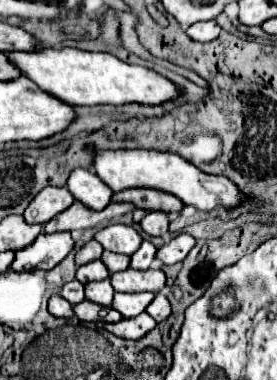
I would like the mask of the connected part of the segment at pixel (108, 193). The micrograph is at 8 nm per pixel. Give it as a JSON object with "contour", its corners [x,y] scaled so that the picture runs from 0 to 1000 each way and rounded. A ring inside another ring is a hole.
{"contour":[[[274,442],[253,458],[238,489],[274,526],[318,537],[318,547],[332,553],[375,553],[412,511],[404,495],[390,495],[390,484],[368,484],[361,468],[310,442]]]}

